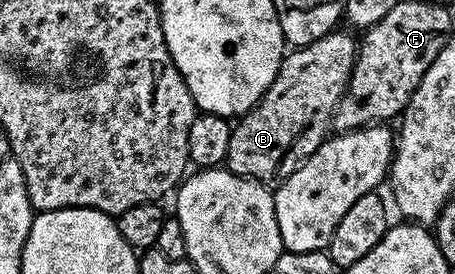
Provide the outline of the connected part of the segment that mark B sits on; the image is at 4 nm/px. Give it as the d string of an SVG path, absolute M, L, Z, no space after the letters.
M335 29L306 47L291 50L283 58L272 85L262 94L257 105L233 124L224 164L225 170L233 175L239 175L241 179L254 179L263 185L277 185L289 177L300 164L305 163L308 157L312 157L312 153L316 153L316 149L328 138L334 110L346 91L354 68L354 59L358 55L356 39L349 35L349 30L342 30Z

